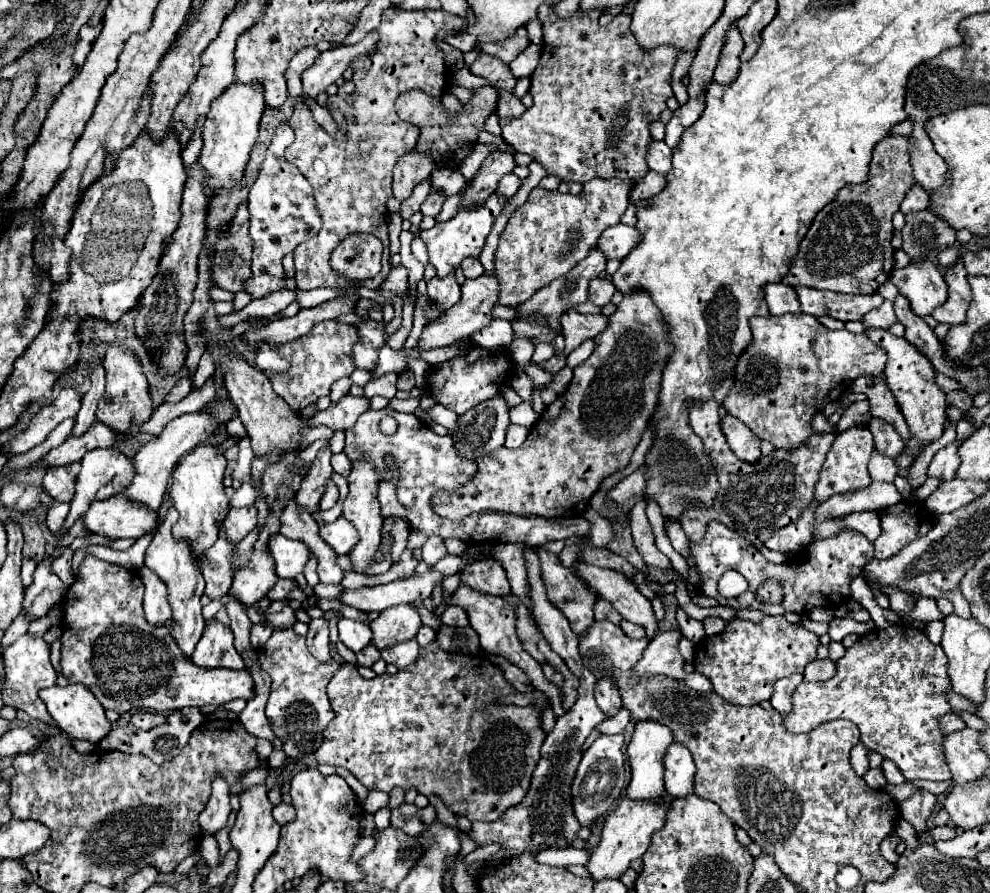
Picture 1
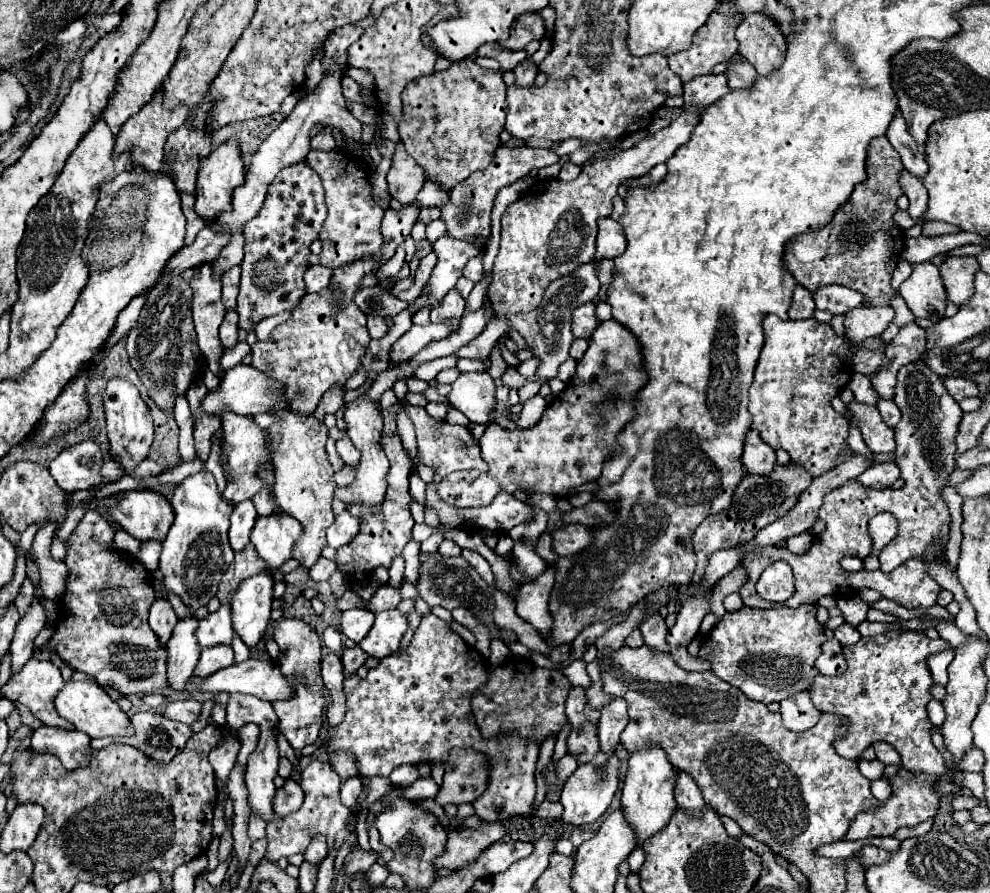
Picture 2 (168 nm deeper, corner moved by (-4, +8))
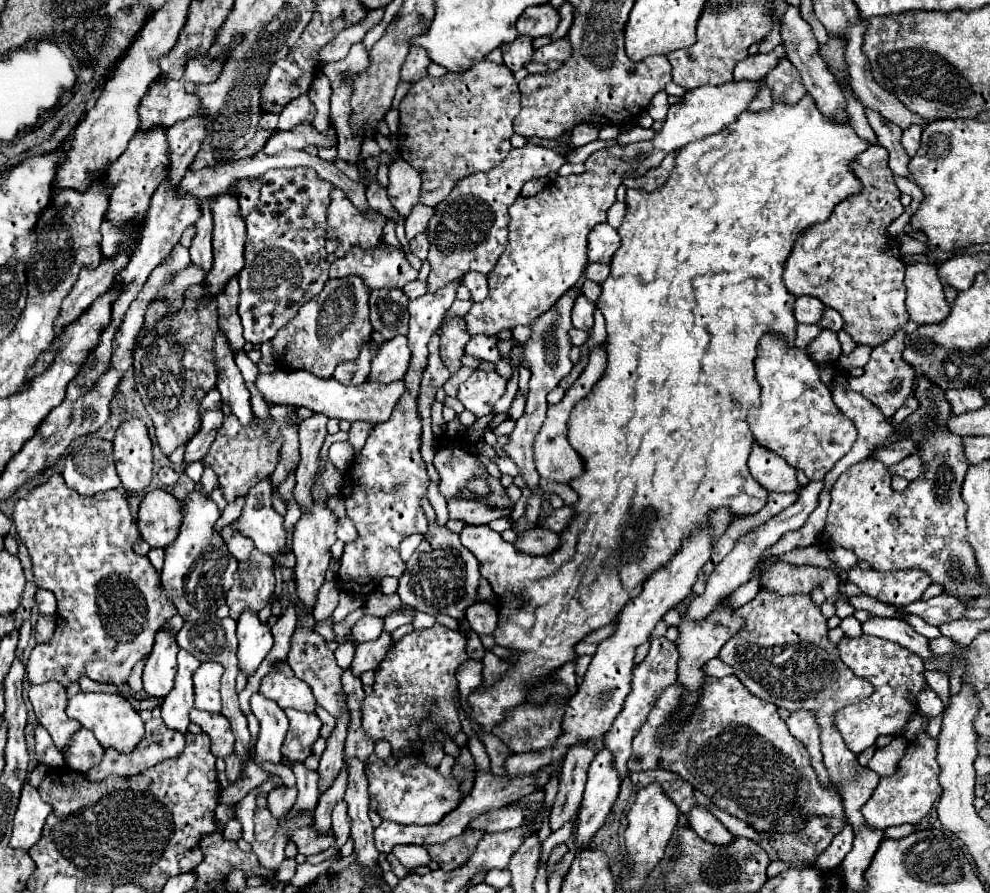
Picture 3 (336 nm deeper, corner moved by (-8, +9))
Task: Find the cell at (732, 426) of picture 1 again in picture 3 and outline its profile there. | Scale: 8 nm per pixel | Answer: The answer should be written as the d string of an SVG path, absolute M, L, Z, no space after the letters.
M755 445L751 455L749 455L749 469L751 475L765 487L767 491L777 491L777 493L789 493L797 491L799 483L795 477L795 469L785 463L779 455L771 453L769 449Z

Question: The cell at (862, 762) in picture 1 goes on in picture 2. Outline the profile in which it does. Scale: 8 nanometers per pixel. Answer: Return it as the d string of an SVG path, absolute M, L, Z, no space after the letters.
M859 760L859 772L869 780L883 778L883 768L885 764L881 764L879 760Z

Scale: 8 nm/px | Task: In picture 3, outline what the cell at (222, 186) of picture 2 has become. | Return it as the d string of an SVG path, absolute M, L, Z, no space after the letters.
M231 193L217 195L217 199L211 205L211 211L213 211L213 219L215 219L215 227L213 227L213 255L215 255L215 261L213 261L213 271L207 273L207 279L205 279L203 287L205 287L205 295L215 297L225 289L225 285L229 283L231 277L239 275L239 271L245 265L245 259L243 259L245 221L239 215L239 203L237 203L235 195L231 195Z

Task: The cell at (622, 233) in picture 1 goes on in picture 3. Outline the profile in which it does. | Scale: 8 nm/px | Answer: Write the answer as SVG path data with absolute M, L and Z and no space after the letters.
M609 223L597 225L589 233L589 247L587 247L587 257L589 263L611 263L611 255L621 247L621 239L617 231Z

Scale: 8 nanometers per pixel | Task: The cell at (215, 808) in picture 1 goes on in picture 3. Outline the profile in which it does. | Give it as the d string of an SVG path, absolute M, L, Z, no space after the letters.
M191 709L191 721L197 723L211 737L211 753L215 757L227 757L233 753L235 737L229 727L229 721L221 713Z

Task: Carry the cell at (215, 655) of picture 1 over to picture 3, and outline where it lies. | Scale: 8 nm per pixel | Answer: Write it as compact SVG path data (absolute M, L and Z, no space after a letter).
M201 663L201 667L193 673L195 709L213 713L221 711L221 695L219 695L221 675L223 675L221 663Z

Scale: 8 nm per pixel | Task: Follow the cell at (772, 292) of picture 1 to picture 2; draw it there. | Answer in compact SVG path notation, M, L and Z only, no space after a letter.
M797 284L793 290L793 300L791 300L791 320L811 318L813 312L815 312L815 302L811 292Z

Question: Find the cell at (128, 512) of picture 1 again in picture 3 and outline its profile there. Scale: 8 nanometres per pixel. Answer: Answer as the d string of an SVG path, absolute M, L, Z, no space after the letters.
M155 489L145 495L139 507L139 531L151 547L167 547L179 535L179 523L183 519L183 501L175 499L163 489Z

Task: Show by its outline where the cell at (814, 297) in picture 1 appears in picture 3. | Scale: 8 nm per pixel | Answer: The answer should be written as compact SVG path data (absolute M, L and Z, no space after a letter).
M825 309L825 315L821 317L821 323L819 323L819 327L821 329L831 329L831 331L841 331L841 327L843 327L843 317L835 311L835 309Z

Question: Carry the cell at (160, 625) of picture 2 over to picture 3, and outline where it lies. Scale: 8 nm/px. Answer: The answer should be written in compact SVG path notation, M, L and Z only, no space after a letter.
M159 631L147 665L143 669L143 685L149 697L165 697L173 689L177 671L177 641L167 631Z

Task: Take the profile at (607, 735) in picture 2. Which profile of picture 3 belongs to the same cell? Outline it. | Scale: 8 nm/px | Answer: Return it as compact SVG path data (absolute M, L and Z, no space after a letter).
M603 747L595 755L587 771L587 785L577 815L577 835L573 835L575 847L579 851L589 849L593 835L605 825L607 815L619 793L619 777L613 767L611 753Z

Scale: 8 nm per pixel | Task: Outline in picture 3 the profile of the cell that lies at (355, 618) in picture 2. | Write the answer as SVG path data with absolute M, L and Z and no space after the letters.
M363 615L355 627L353 627L353 637L357 643L361 641L373 641L383 633L383 619L381 617L369 617Z

